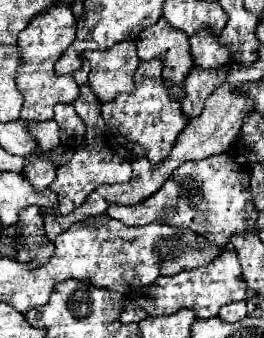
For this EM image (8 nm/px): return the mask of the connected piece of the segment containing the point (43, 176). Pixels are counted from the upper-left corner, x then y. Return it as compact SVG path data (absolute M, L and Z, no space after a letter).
M27 158L23 174L37 190L47 188L55 178L55 166L47 158Z

